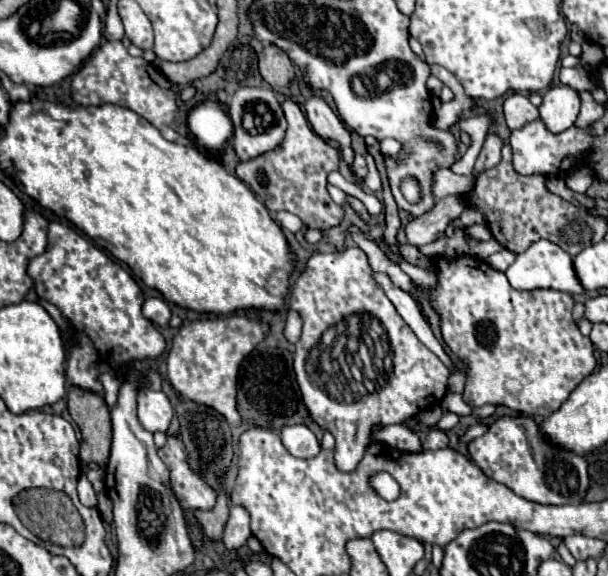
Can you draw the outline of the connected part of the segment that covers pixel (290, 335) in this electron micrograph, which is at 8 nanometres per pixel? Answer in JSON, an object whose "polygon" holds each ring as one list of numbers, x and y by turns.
{"polygon":[[290,310,288,312,288,318,286,318,286,328,284,328,284,336,290,344,296,344,298,338,300,338,300,330,302,330,302,322,300,322,300,316]]}

